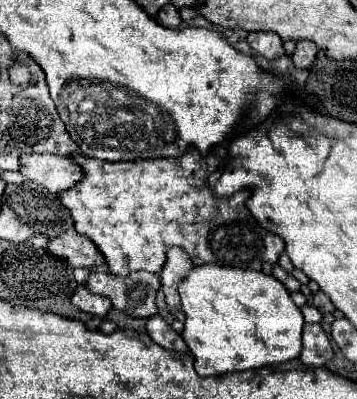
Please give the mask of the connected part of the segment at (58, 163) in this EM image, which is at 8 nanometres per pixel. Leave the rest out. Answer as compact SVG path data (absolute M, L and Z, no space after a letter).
M23 154L19 172L45 186L51 194L59 194L83 178L79 164L71 156L57 154Z

